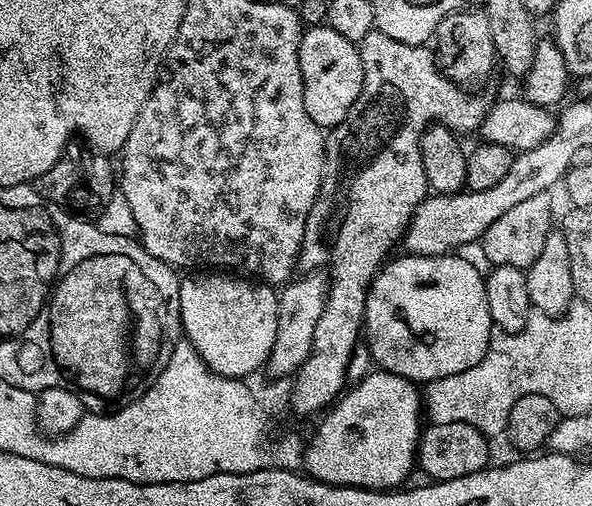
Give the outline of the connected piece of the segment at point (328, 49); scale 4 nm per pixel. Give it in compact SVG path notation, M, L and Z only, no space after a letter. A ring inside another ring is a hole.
M328 25L308 28L301 36L299 45L299 69L303 77L303 105L307 109L307 117L315 121L315 125L322 129L332 129L340 125L351 113L351 105L359 97L363 89L363 61L358 44L347 41L340 33L335 33Z

